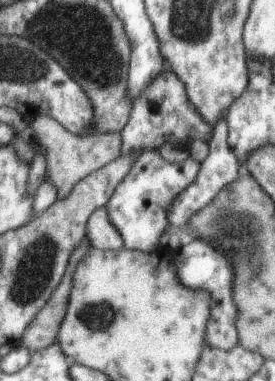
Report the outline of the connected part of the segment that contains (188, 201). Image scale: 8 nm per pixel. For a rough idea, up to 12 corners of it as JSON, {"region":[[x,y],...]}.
{"region":[[226,118],[213,129],[195,182],[169,206],[169,227],[205,208],[241,171]]}

